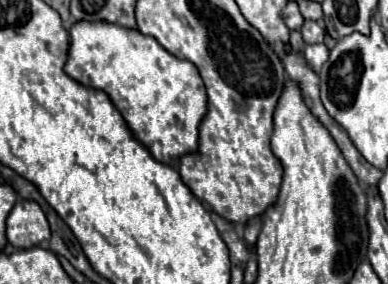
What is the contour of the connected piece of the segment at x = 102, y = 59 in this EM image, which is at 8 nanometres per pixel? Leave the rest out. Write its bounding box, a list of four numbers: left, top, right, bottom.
[64,21,206,163]

